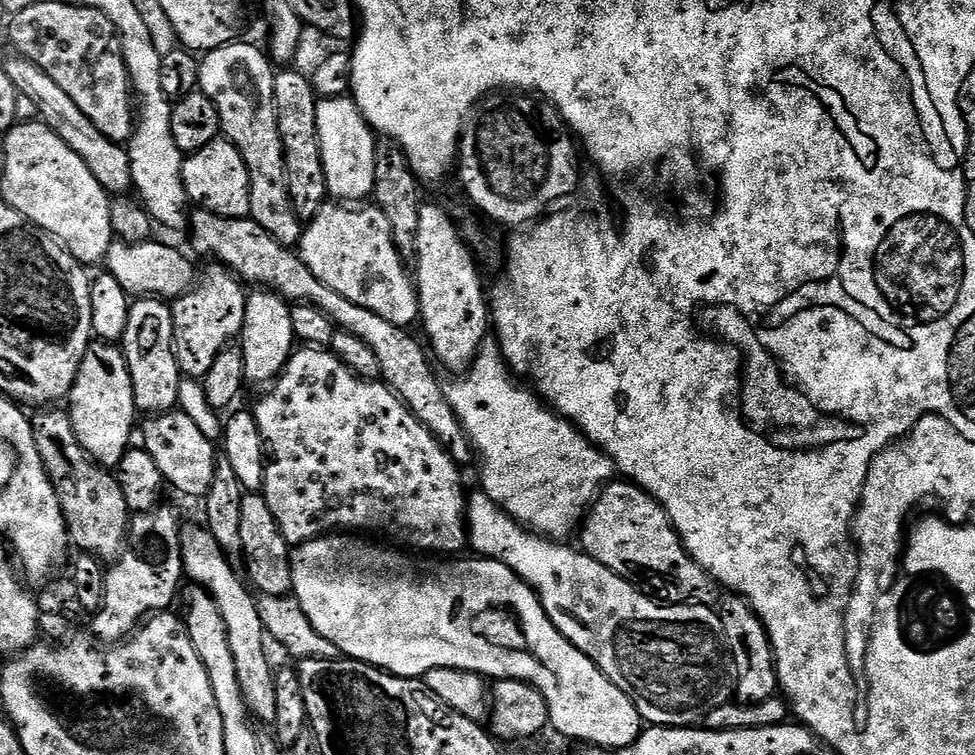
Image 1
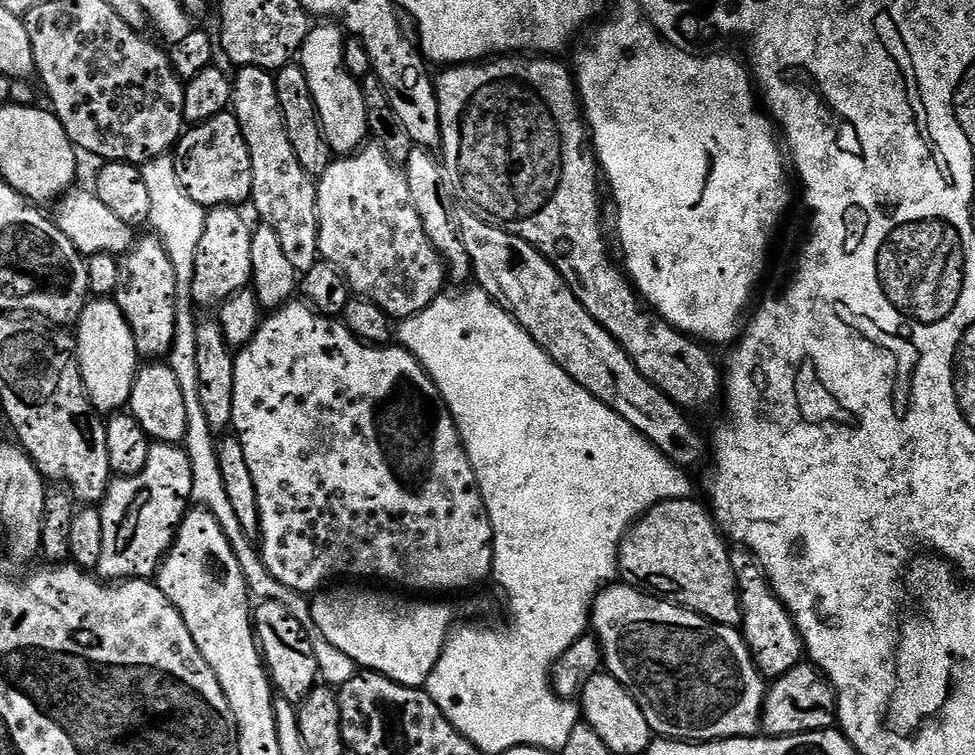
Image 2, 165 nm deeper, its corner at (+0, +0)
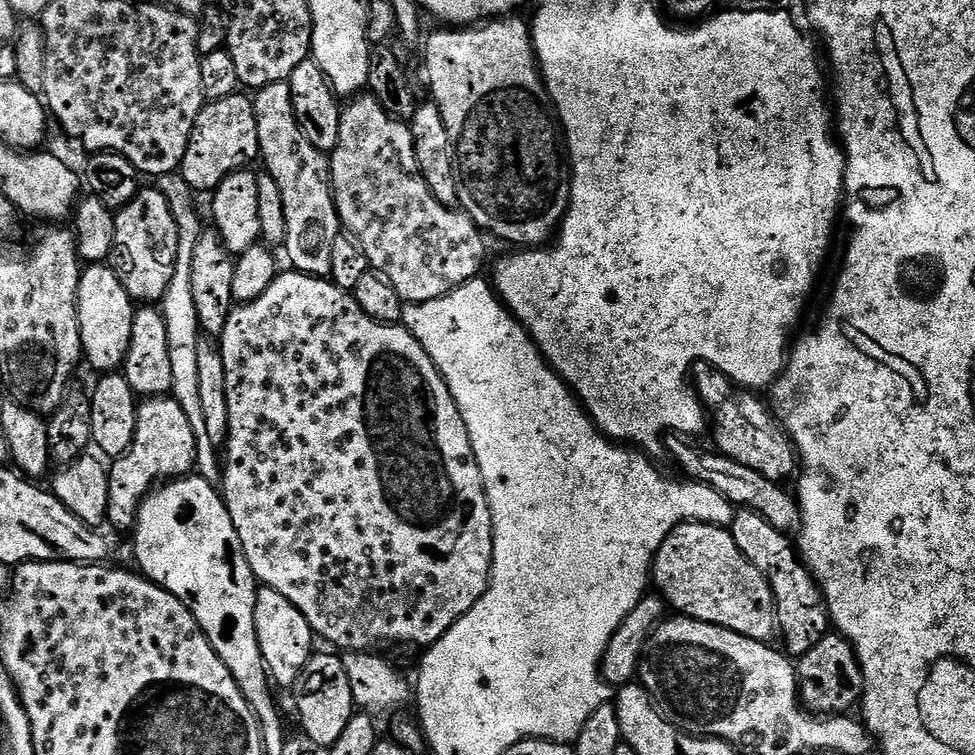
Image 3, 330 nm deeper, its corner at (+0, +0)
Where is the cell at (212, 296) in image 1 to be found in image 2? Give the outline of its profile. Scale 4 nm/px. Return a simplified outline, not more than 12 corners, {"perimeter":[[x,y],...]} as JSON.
{"perimeter":[[208,212],[192,298],[219,306],[252,283],[253,225]]}

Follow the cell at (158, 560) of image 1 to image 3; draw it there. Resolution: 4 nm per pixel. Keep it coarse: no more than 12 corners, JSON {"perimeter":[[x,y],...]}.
{"perimeter":[[171,395],[136,409],[108,468],[107,523],[131,529],[149,492],[195,468],[196,435]]}

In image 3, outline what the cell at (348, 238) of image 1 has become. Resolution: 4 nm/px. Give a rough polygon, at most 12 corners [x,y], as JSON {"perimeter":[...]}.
{"perimeter":[[371,94],[330,153],[343,231],[405,304],[481,275],[485,233],[434,198]]}

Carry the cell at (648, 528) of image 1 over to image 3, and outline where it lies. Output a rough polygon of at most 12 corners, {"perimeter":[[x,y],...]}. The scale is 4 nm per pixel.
{"perimeter":[[678,525],[652,563],[669,609],[777,635],[770,582],[731,531]]}

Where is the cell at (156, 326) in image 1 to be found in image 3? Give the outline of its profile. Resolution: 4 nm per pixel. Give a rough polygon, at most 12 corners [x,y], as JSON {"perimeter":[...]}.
{"perimeter":[[159,187],[115,213],[110,267],[133,302],[163,301],[178,226]]}

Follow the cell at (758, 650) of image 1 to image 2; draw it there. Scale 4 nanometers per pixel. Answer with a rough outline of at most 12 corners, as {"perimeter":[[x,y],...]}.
{"perimeter":[[733,547],[738,627],[760,675],[805,655],[787,606],[755,554]]}

